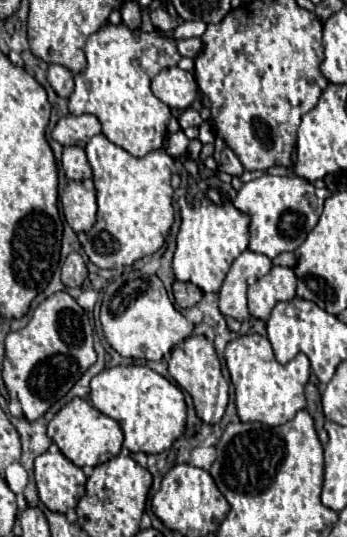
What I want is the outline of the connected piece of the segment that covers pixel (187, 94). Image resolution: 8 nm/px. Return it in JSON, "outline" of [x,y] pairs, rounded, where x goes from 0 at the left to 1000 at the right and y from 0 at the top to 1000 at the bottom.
{"outline":[[[501,123],[473,127],[455,142],[438,145],[438,171],[490,201],[536,205],[571,175],[571,156],[559,149],[559,138]]]}

